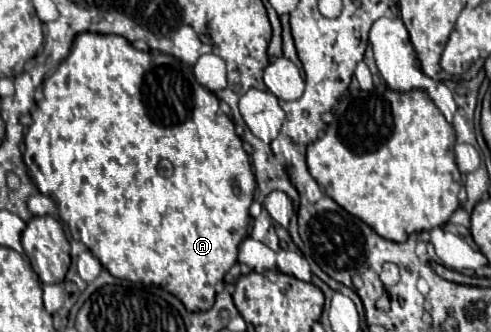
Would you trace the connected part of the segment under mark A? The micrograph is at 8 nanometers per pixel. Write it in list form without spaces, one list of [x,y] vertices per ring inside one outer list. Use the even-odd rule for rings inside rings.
[[[81,33],[65,63],[57,67],[57,71],[43,81],[45,99],[37,103],[33,113],[31,127],[25,131],[25,155],[23,161],[31,173],[35,173],[35,163],[41,173],[43,193],[57,205],[59,217],[69,225],[71,233],[77,233],[77,239],[101,261],[101,265],[119,279],[157,285],[175,295],[187,311],[207,311],[215,303],[215,285],[225,277],[225,273],[237,263],[237,249],[241,241],[249,235],[249,207],[255,195],[255,175],[251,171],[249,155],[243,149],[241,139],[235,133],[233,121],[219,109],[219,99],[209,89],[201,87],[193,77],[193,71],[187,63],[163,55],[163,63],[157,63],[153,53],[143,53],[131,47],[131,43],[119,35],[97,35],[97,33]],[[167,159],[173,163],[173,175],[165,177],[159,173],[159,161]]]

